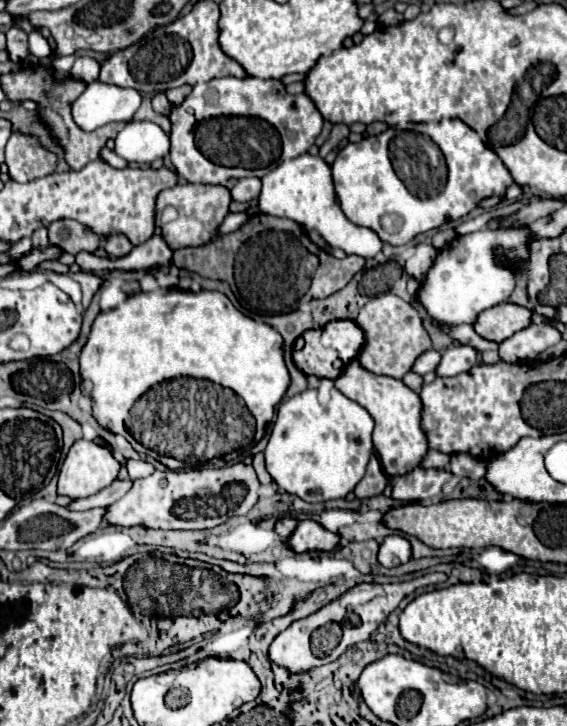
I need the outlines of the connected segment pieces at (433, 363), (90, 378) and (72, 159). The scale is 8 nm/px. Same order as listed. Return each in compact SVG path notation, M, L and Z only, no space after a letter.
M428 350L428 352L424 352L424 354L414 362L412 370L424 376L426 372L432 372L432 370L440 364L440 356L442 356L442 354L436 352L436 350Z
M158 288L154 292L138 292L128 296L126 302L122 302L118 308L100 312L92 324L88 342L80 352L80 376L80 390L86 398L92 400L92 416L96 418L96 422L106 430L122 435L130 444L134 438L124 428L124 420L132 404L150 386L162 380L176 376L192 376L206 378L224 388L234 390L246 402L248 410L256 420L253 444L263 438L266 424L272 420L274 408L280 404L290 384L288 368L282 356L282 336L272 326L259 319L244 316L222 292L191 292L180 288Z
M24 66L22 70L18 70L14 74L4 74L2 76L2 90L6 92L8 100L18 102L18 100L30 98L30 100L36 100L40 104L40 114L50 124L50 128L54 130L54 136L64 146L66 160L68 160L72 170L80 170L88 162L100 160L100 152L106 146L106 142L110 138L114 138L126 126L126 122L112 122L112 124L106 124L104 128L98 128L94 132L80 130L76 126L76 122L72 120L72 116L70 116L70 102L76 100L84 88L86 88L86 84L80 82L80 80L74 80L74 78L66 80L64 84L56 84L54 78L52 78L52 72L42 68L42 66Z

